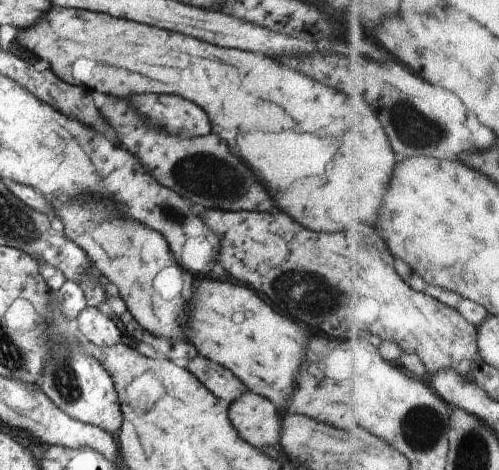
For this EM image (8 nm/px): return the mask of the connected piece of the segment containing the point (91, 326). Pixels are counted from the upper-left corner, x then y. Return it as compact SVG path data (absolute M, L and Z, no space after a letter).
M87 306L77 317L79 331L98 348L111 347L125 332L95 306Z

